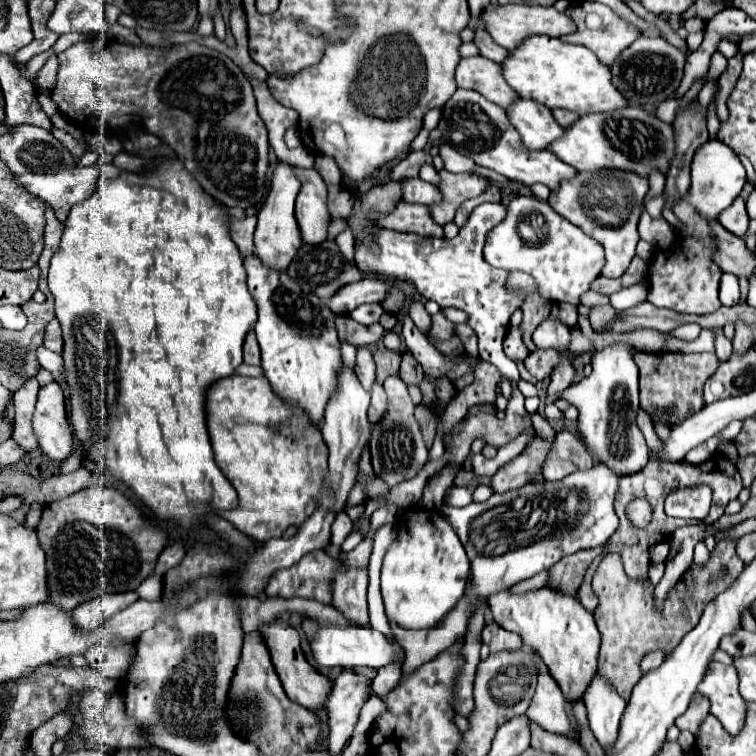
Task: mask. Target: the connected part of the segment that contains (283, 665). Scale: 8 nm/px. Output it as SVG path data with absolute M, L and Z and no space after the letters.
M276 620L272 624L260 626L260 632L262 632L264 640L266 640L266 646L268 646L270 656L272 656L272 664L274 664L278 676L280 676L280 682L282 682L288 698L292 702L296 702L296 704L312 710L312 712L322 710L326 706L326 698L330 694L332 682L326 676L322 676L320 672L316 672L306 662L306 658L302 654L302 648L300 648L300 636L298 636L298 632L292 626L288 626L286 622L282 622L282 620Z

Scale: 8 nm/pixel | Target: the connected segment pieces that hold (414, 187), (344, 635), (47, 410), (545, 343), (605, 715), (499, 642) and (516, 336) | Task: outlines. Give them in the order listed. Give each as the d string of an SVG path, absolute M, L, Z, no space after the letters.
M408 178L402 184L402 200L404 202L416 202L416 204L438 204L442 200L440 190L434 184L428 184L420 178Z
M318 624L320 630L312 640L312 652L320 666L338 666L338 668L352 668L352 666L368 666L368 668L382 668L392 662L404 660L404 650L398 642L388 640L382 632L370 626L330 626Z
M50 382L48 386L40 388L32 424L40 450L50 460L64 462L72 454L74 434L66 414L66 398L58 384Z
M548 316L532 334L532 340L538 348L552 348L558 352L570 352L570 330L560 320Z
M594 676L590 686L586 688L584 704L588 708L590 728L604 752L608 752L618 738L618 724L626 702L618 696L618 692L614 692L614 688L610 688L608 680Z
M486 624L484 626L484 644L490 646L490 652L502 652L502 650L518 650L522 646L522 640L514 632L506 632L504 628L498 628L498 624Z
M510 328L504 340L504 352L506 356L510 356L512 360L516 358L526 358L530 354L530 350L526 348L524 340L522 340L522 330L520 328Z

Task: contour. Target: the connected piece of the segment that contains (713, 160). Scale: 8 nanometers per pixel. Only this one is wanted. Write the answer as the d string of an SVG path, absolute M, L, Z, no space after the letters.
M710 140L698 148L692 160L690 192L674 204L674 214L678 216L683 229L677 234L676 244L662 253L655 253L652 264L648 266L648 302L654 306L672 308L680 314L710 314L722 306L718 300L722 270L714 262L716 244L714 234L708 234L708 222L716 220L718 214L734 202L744 184L746 170L732 148L720 140Z

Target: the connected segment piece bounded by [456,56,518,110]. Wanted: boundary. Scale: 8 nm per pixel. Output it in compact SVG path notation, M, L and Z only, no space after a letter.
M484 56L462 58L456 68L456 82L458 88L476 90L504 110L518 100L518 94L502 76L502 64L496 64Z

